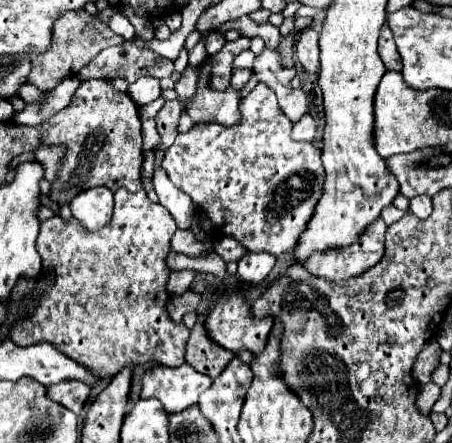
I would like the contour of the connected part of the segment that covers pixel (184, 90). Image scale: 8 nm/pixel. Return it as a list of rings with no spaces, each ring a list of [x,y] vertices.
[[[187,65],[179,81],[175,81],[175,91],[179,93],[179,101],[183,103],[185,99],[189,99],[195,93],[195,89],[197,89],[197,67]]]

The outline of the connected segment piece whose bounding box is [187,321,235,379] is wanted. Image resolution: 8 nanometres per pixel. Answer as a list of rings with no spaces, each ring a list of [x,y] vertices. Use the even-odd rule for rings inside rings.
[[[197,321],[195,329],[191,331],[189,343],[187,343],[187,363],[193,369],[197,369],[199,373],[205,373],[211,379],[215,379],[223,373],[223,369],[227,367],[227,363],[233,357],[235,355],[231,351],[209,341],[205,327],[203,327],[203,321]]]

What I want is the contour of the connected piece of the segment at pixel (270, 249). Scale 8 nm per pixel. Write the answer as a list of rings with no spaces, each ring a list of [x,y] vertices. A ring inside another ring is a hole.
[[[259,83],[241,101],[241,119],[233,127],[223,127],[219,123],[199,123],[187,133],[179,133],[175,143],[167,149],[161,167],[167,171],[169,179],[183,189],[195,203],[203,209],[213,225],[213,237],[235,237],[247,251],[271,253],[279,257],[281,253],[297,245],[299,235],[305,231],[317,199],[323,193],[323,165],[321,151],[313,143],[301,143],[291,137],[293,123],[281,111],[275,93]]]

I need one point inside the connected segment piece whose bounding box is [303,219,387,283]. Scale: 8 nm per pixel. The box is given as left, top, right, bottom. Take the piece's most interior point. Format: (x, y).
(337, 265)

